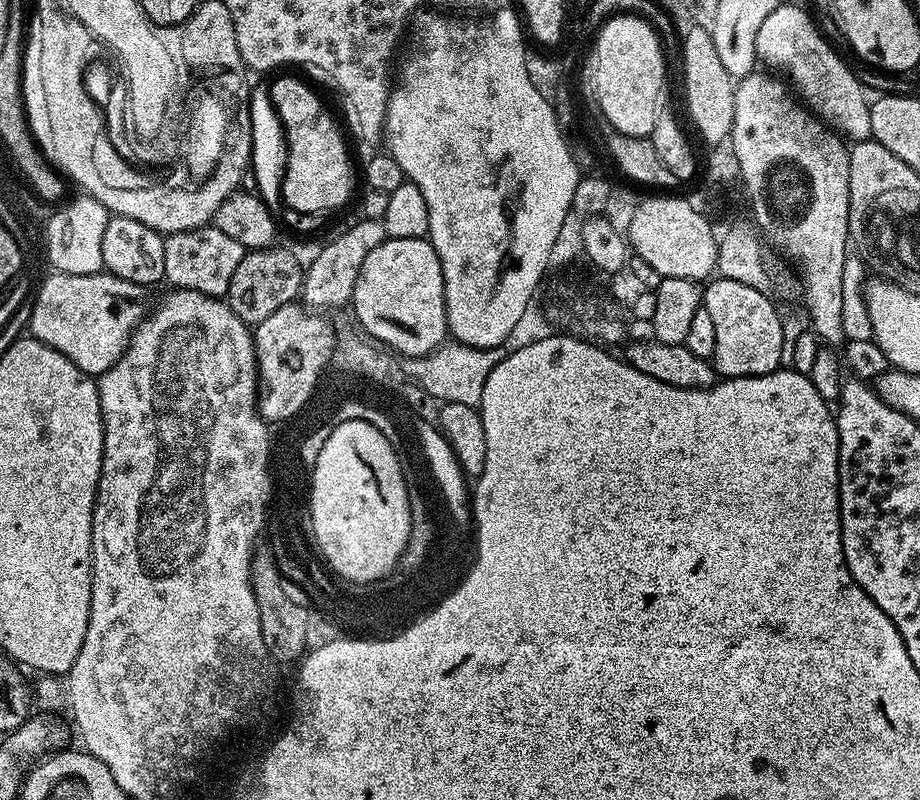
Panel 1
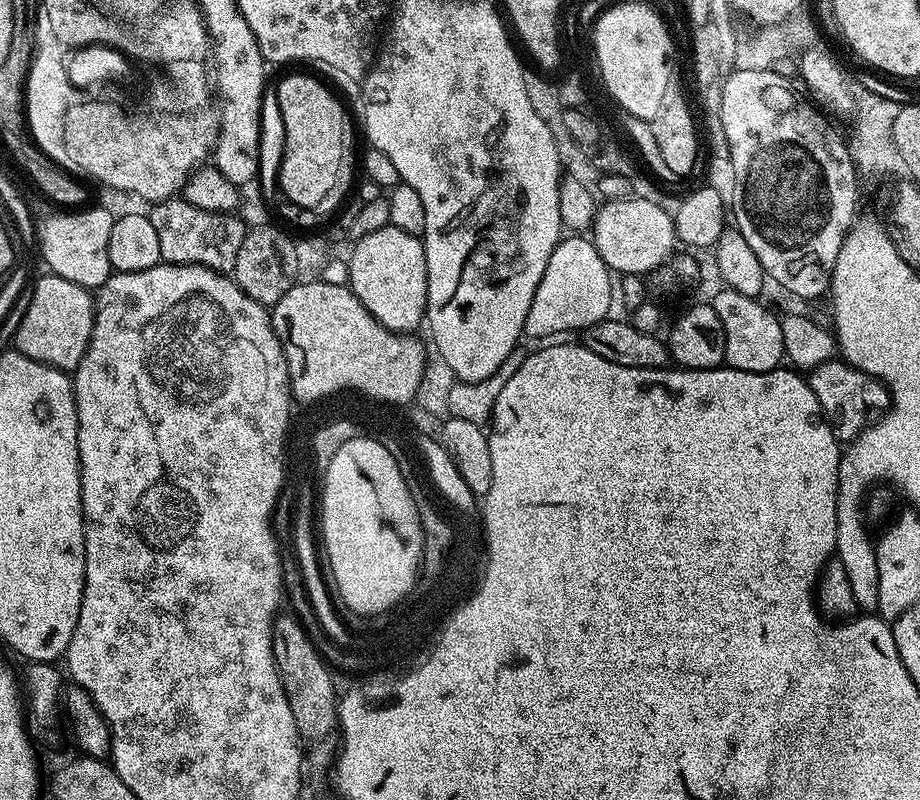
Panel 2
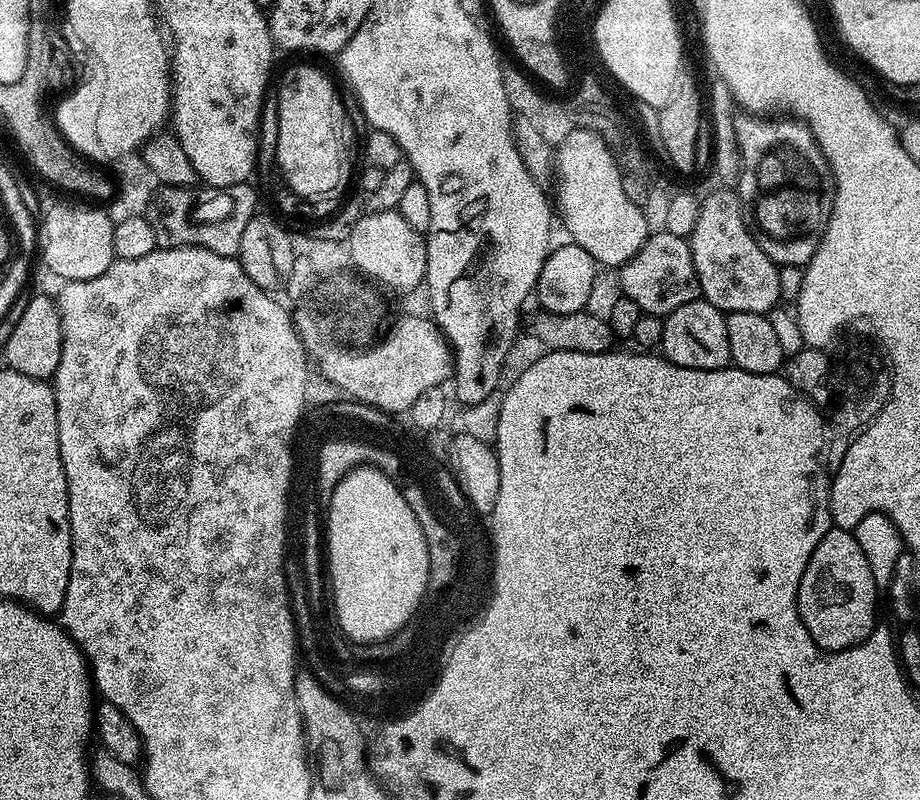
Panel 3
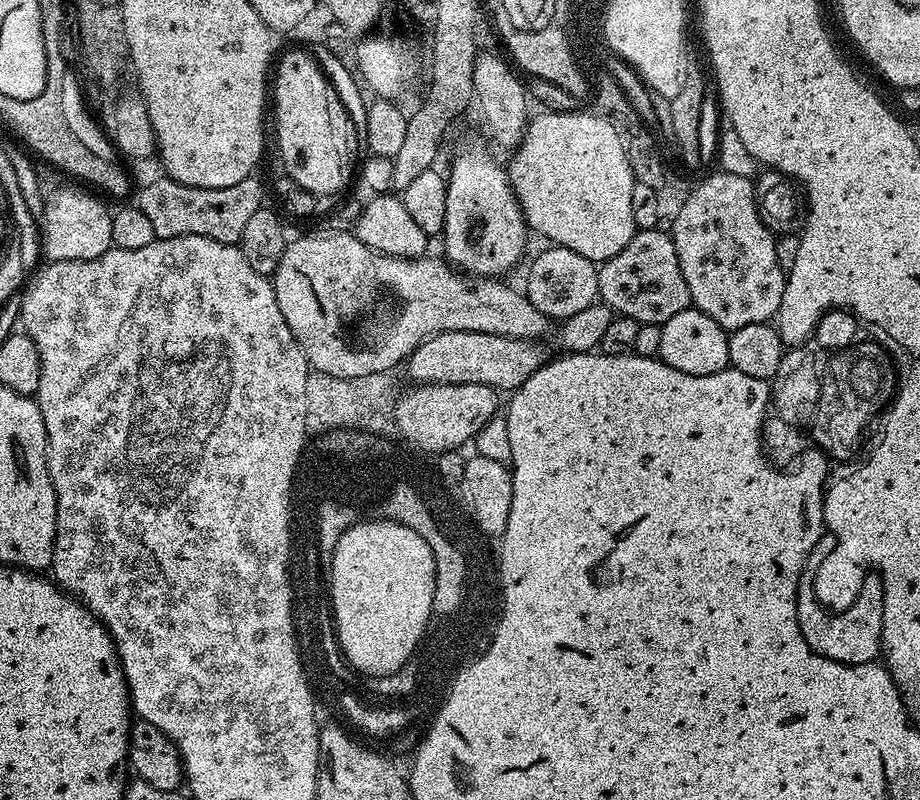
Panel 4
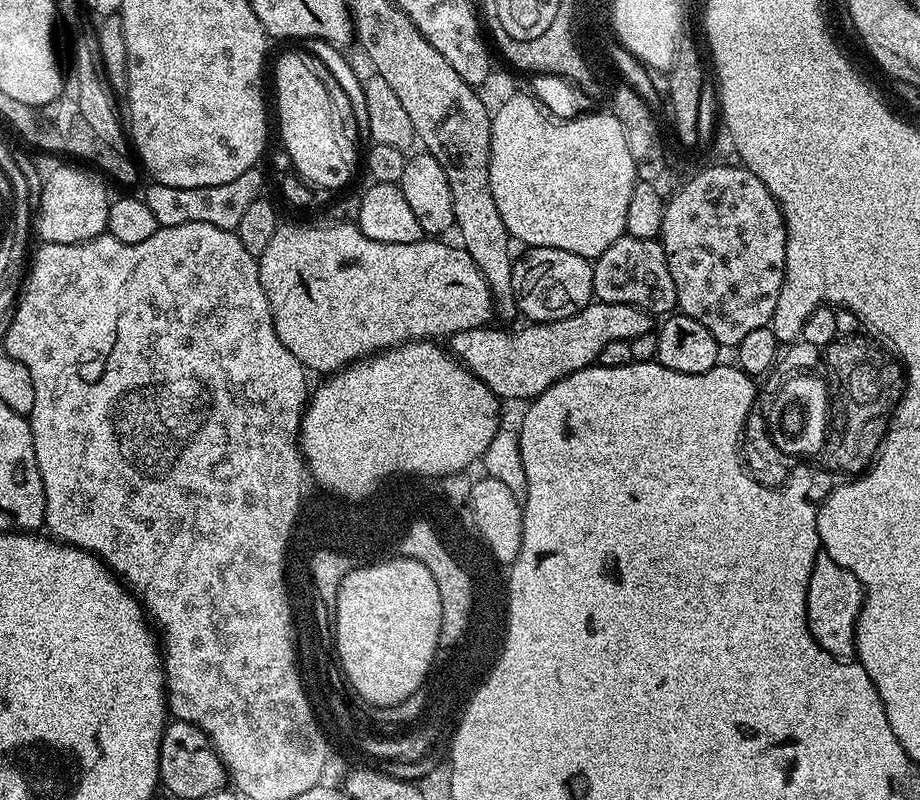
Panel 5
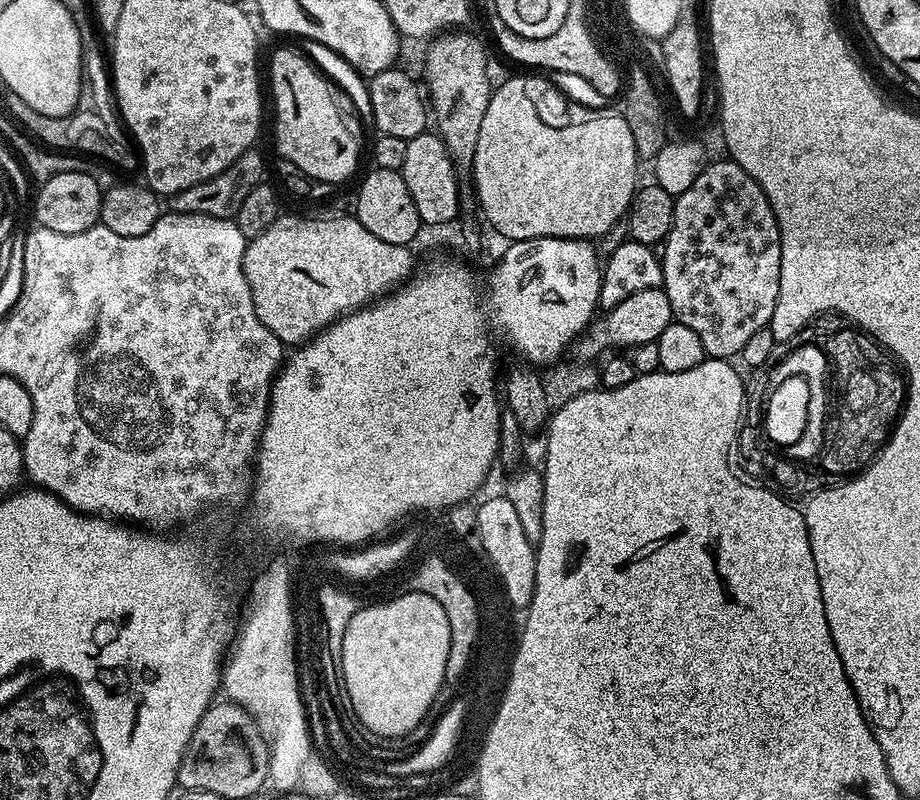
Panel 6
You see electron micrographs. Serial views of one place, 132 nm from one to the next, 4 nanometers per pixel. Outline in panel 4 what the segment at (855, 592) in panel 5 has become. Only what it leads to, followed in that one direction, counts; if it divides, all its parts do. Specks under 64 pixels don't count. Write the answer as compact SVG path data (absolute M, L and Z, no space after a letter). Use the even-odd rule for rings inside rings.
M830 534L820 537L820 541L812 548L806 558L806 566L798 582L796 609L798 610L798 626L802 630L806 642L816 653L831 661L844 665L862 665L873 663L881 651L880 636L882 634L882 618L884 617L884 587L879 575L868 574L863 577L860 592L853 604L847 605L837 616L831 616L825 605L816 601L814 594L814 578L818 574L818 566L826 562L836 545L836 539Z

